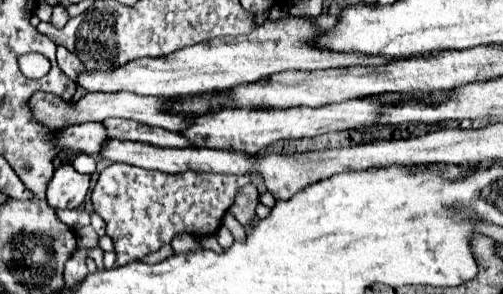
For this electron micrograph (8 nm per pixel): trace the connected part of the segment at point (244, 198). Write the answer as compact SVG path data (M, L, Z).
M246 184L242 190L238 190L234 204L230 206L230 212L234 214L234 218L248 228L248 224L254 222L256 216L256 204L258 204L258 190L252 184Z

